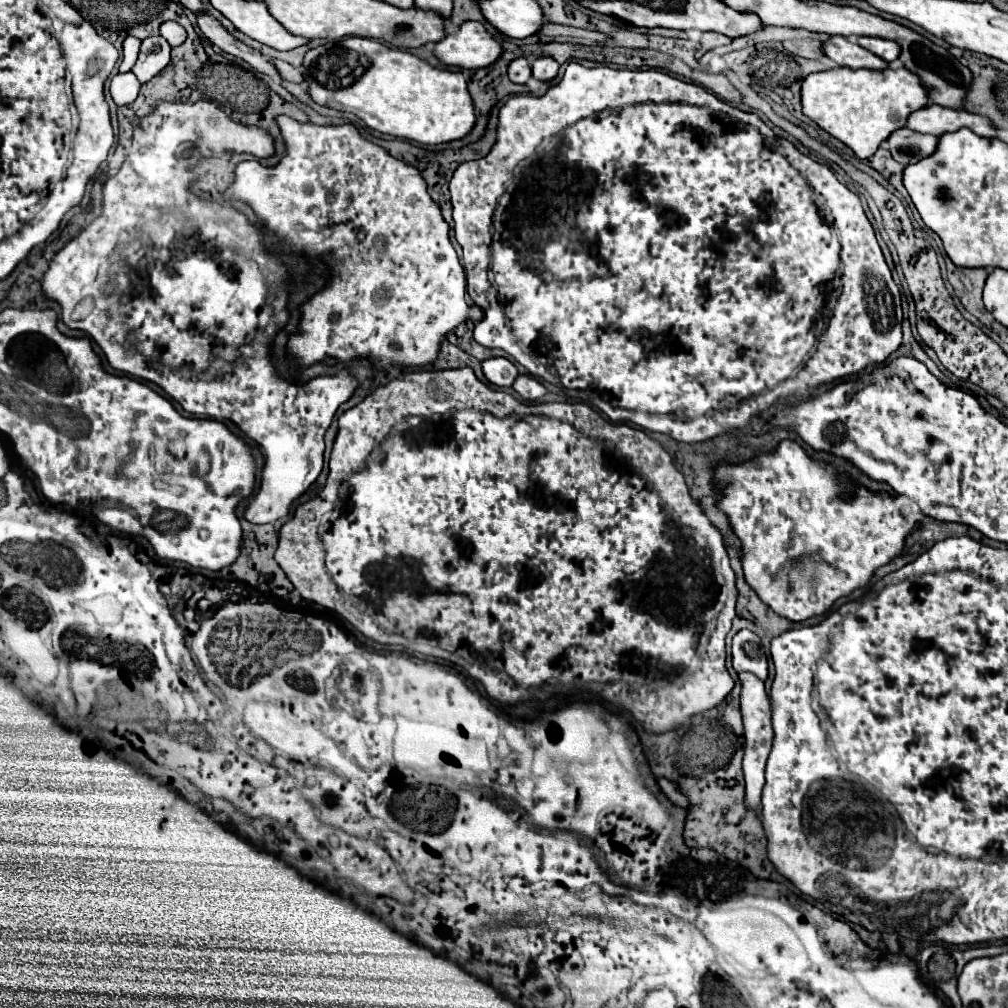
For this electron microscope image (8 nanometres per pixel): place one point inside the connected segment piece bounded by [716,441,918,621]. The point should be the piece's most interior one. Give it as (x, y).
(798, 530)

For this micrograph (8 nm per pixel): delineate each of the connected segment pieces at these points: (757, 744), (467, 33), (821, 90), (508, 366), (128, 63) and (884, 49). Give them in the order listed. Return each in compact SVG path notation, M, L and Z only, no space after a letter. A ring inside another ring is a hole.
M740 673L742 695L740 695L740 709L744 719L744 737L746 737L746 751L744 751L744 777L746 777L746 805L754 811L760 809L760 797L764 789L764 767L766 759L772 749L774 729L772 729L772 707L768 695L764 691L764 683L754 673Z
M466 21L458 31L446 33L446 39L434 45L434 53L450 67L478 69L494 63L502 55L502 45L482 23Z
M836 67L812 73L802 83L804 115L848 145L860 159L870 159L882 141L886 141L896 129L906 127L906 119L912 111L924 109L926 105L930 105L930 97L918 75L904 67L888 67L884 71Z
M490 357L482 361L482 371L484 377L496 387L512 387L514 379L518 377L516 365L506 357Z
M126 37L122 43L122 63L120 63L120 73L126 73L134 67L140 51L140 39L136 37Z
M860 37L860 39L858 39L858 45L862 45L864 49L868 49L870 53L878 55L878 57L884 59L886 63L896 61L898 55L900 55L898 43L886 41L886 39L880 39L880 37Z

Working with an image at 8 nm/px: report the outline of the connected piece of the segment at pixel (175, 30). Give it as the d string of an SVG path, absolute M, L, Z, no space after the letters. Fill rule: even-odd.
M166 21L166 23L162 23L162 25L160 25L160 35L162 35L172 47L182 45L182 43L186 41L186 29L184 29L180 23L176 23L176 21Z

